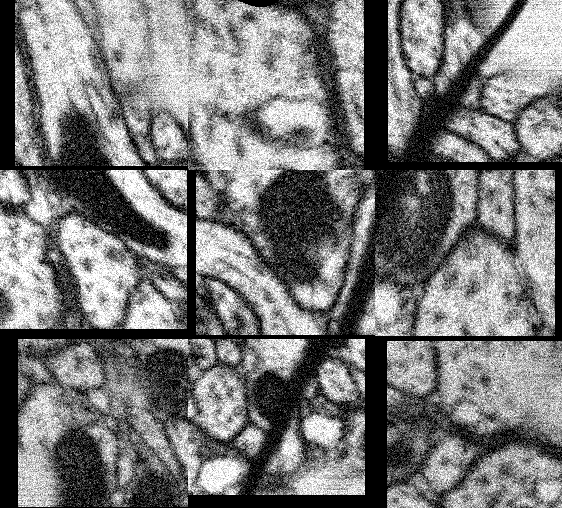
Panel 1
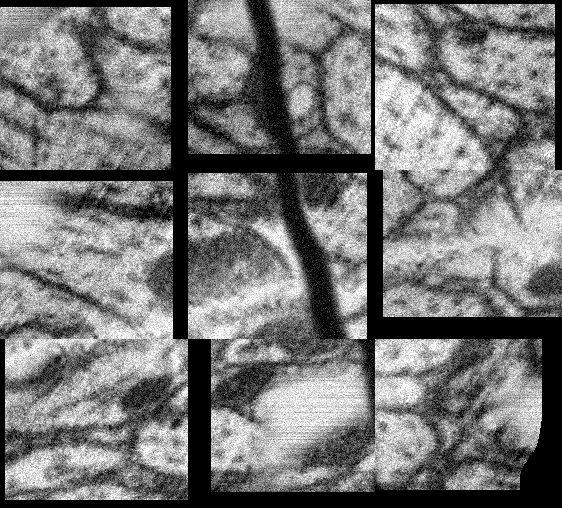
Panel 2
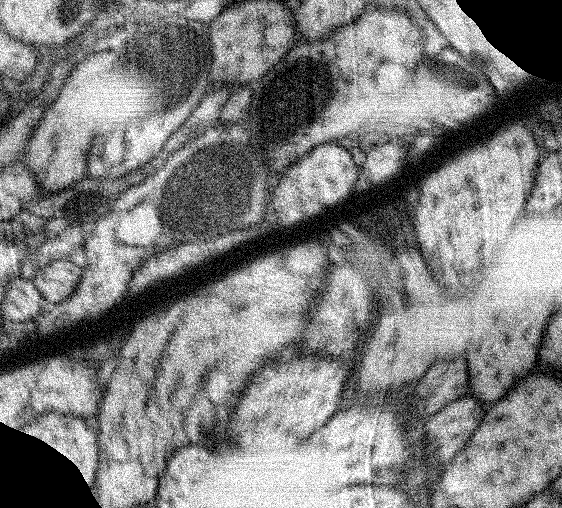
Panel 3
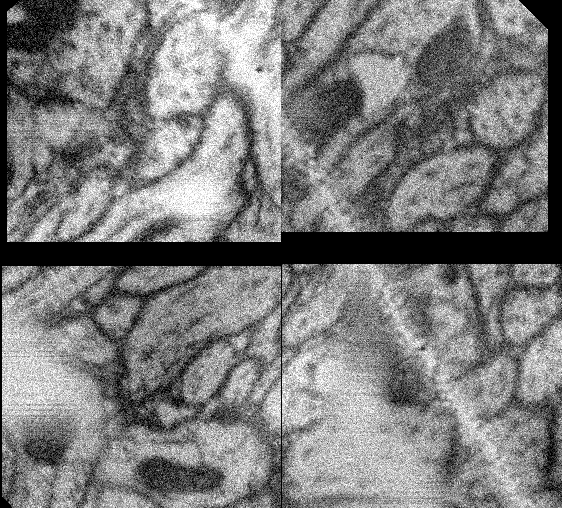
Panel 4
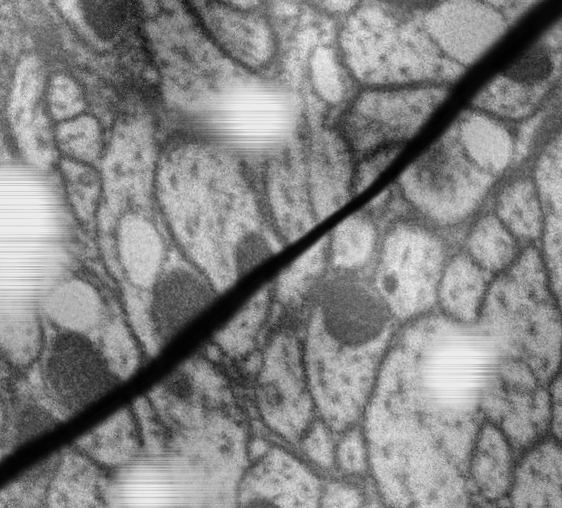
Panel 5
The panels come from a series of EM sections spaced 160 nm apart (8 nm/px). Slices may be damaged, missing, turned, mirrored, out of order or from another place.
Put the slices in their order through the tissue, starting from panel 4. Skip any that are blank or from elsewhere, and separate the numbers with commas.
4, 1, 2, 3, 5

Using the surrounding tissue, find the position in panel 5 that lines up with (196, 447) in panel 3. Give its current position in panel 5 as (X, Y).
(357, 69)

